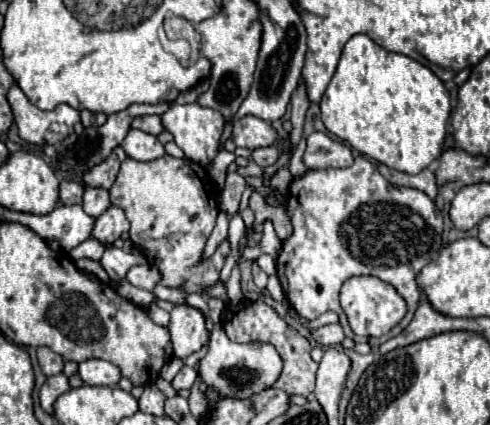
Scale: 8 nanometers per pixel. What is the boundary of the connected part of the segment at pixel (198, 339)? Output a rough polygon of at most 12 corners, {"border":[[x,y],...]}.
{"border":[[174,306],[168,330],[174,356],[186,358],[208,342],[204,314]]}

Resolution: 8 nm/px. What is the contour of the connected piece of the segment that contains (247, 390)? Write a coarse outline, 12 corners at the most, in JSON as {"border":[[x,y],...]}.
{"border":[[220,324],[198,372],[222,396],[270,388],[282,360],[270,344],[236,344]]}

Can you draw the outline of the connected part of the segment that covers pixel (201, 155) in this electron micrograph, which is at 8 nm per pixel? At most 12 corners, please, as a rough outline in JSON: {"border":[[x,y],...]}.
{"border":[[176,104],[162,124],[192,162],[218,154],[224,116]]}

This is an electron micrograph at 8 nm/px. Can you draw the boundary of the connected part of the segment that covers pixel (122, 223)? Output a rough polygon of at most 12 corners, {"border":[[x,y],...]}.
{"border":[[110,206],[96,218],[92,238],[110,246],[130,230],[124,210]]}

